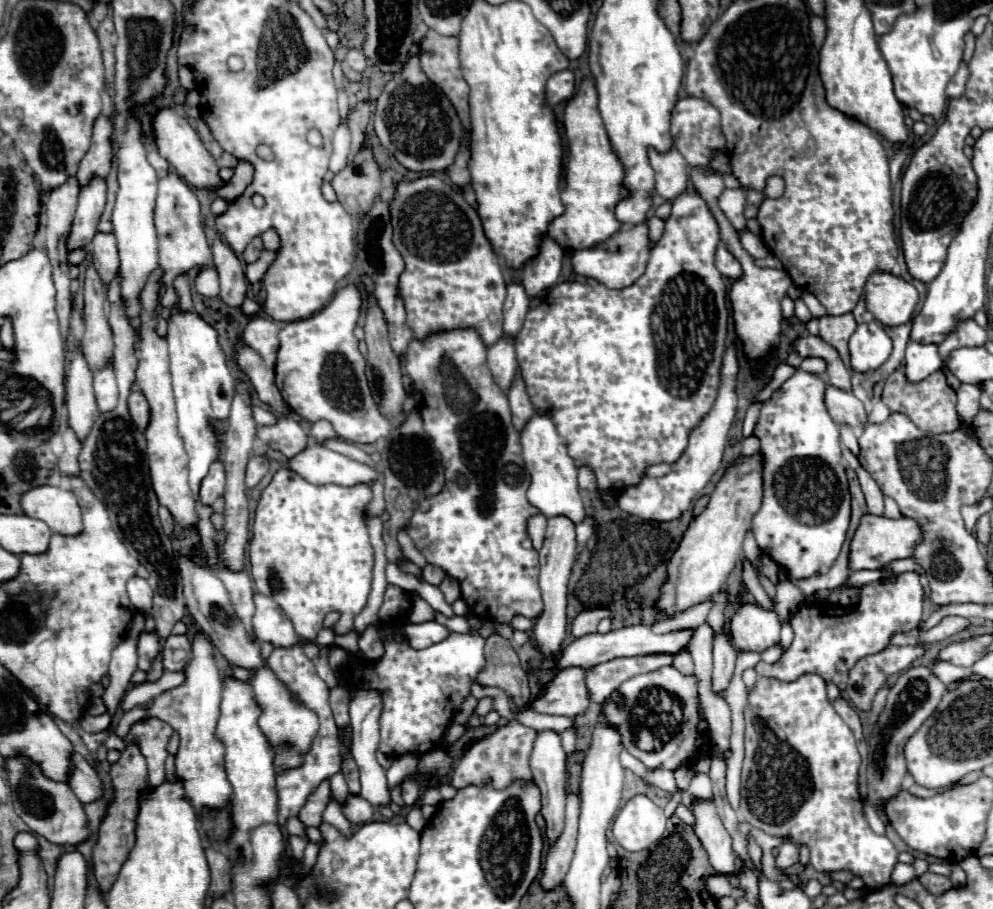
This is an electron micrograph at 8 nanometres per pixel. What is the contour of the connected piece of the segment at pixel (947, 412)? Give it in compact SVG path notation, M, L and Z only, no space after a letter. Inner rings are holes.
M896 369L884 385L882 401L890 407L890 411L908 415L912 419L912 423L924 431L948 433L948 431L960 429L960 421L956 415L956 391L948 387L942 371L932 373L930 377L926 377L924 381L920 381L916 385L908 385L908 381L904 381L902 369Z

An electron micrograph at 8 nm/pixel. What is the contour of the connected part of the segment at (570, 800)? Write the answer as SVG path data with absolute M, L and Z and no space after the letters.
M574 753L568 763L570 779L566 785L566 827L560 835L560 839L554 843L554 847L546 855L546 863L540 877L540 887L544 891L556 889L564 875L568 873L574 847L576 847L576 835L578 835L578 815L580 815L580 773L582 773L582 755Z

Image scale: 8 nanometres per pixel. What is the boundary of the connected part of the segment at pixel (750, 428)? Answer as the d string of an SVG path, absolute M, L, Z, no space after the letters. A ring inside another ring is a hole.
M756 401L748 407L746 411L746 419L744 419L744 437L750 437L754 433L754 427L756 427L756 421L758 421L758 415L760 415L760 407L762 403Z

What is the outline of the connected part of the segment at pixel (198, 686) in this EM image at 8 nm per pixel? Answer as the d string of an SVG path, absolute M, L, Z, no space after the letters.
M196 633L192 639L192 657L184 667L184 683L164 691L156 699L144 705L136 705L134 709L126 711L118 725L114 727L114 735L124 739L132 723L146 719L146 717L158 717L164 723L168 723L178 735L180 735L180 747L176 753L176 771L178 779L184 785L186 797L192 801L196 811L202 807L220 809L228 803L228 797L232 795L232 785L228 783L226 769L224 769L224 745L216 737L216 725L220 719L220 693L222 693L222 679L218 673L218 665L214 659L214 645L204 633Z

